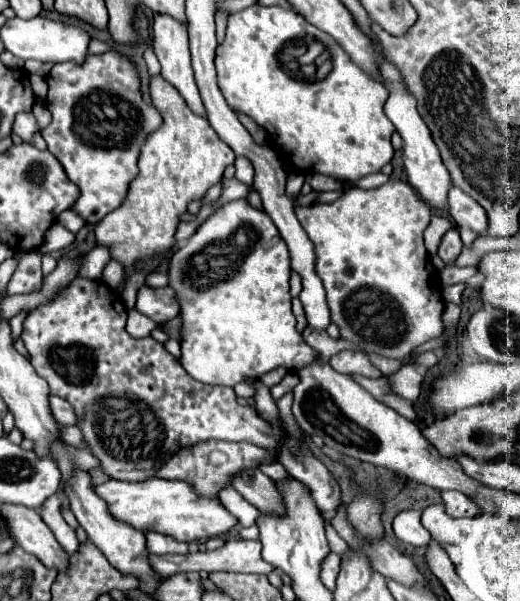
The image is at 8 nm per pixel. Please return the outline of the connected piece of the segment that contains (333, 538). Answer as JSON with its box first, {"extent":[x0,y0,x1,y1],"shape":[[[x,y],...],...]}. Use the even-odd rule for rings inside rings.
{"extent":[324,522,348,557],"shape":[[[324,522],[324,525],[326,538],[331,551],[342,557],[342,555],[344,555],[348,549],[346,542],[341,537],[339,537],[338,533],[332,527],[330,522]]]}

